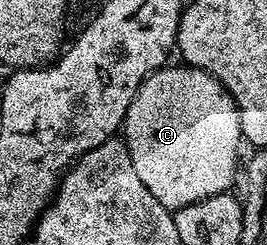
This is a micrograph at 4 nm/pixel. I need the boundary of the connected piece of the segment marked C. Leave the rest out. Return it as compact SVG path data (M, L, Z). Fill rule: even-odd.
M183 63L165 64L163 69L149 75L138 87L134 99L124 116L122 140L130 151L134 171L146 186L146 191L162 203L162 207L178 210L190 207L210 195L227 193L236 177L236 152L242 146L240 120L234 99L224 89L218 78L204 69Z

